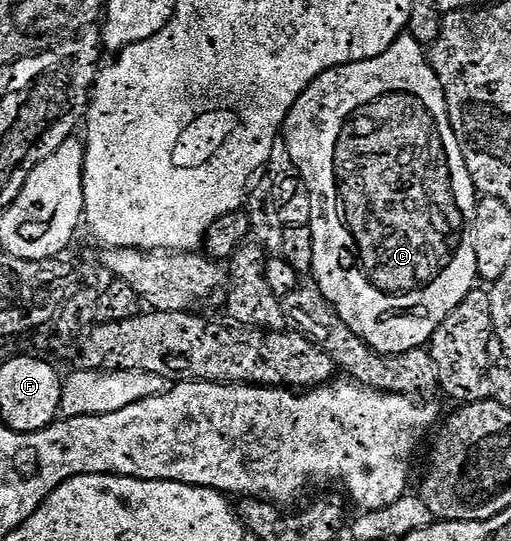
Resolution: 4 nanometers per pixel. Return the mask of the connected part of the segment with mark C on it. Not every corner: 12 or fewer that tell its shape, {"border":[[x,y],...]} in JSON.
{"border":[[404,33],[281,128],[314,286],[372,352],[477,287]]}

